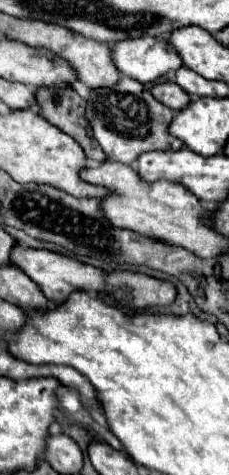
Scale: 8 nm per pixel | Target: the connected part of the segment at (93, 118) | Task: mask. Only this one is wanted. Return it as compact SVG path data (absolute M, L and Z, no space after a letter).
M122 77L112 87L90 89L86 117L92 135L100 143L106 157L124 165L132 165L136 157L146 151L176 151L182 147L180 141L168 135L168 123L172 121L174 111L156 101L142 83L130 77Z

